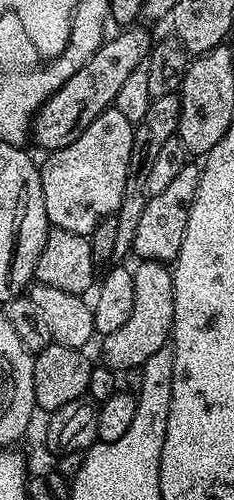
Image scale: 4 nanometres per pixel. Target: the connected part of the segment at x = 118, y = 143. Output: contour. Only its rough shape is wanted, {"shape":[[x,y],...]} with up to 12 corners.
{"shape":[[107,108],[40,168],[52,228],[116,214],[134,126]]}

